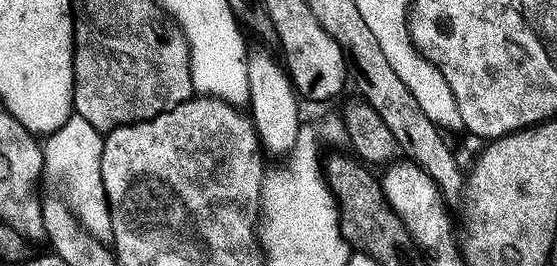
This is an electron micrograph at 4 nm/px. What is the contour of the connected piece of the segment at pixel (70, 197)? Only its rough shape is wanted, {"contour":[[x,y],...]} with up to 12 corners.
{"contour":[[81,115],[43,140],[44,166],[89,229],[111,228],[104,135]]}

